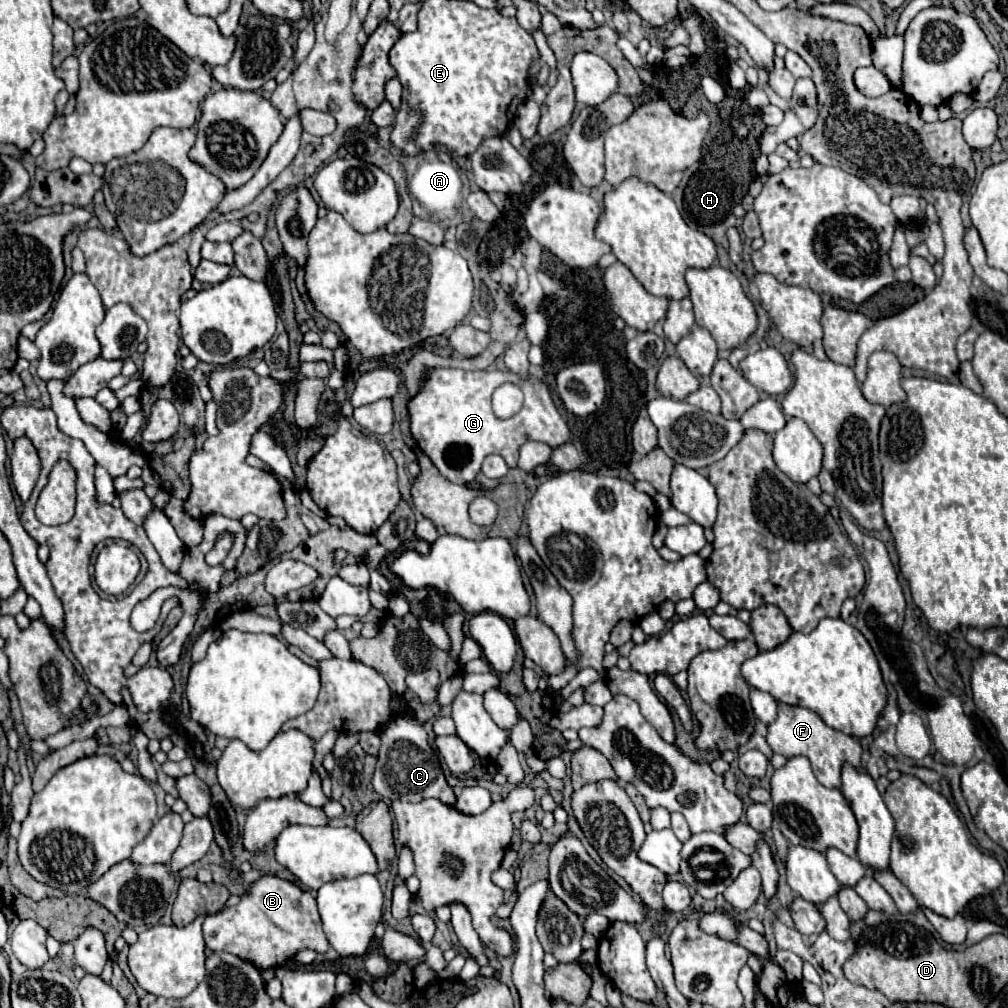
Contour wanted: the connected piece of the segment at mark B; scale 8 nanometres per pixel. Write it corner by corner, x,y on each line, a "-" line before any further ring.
271,874
251,882
247,892
239,896
239,904
233,908
207,916
203,922
203,936
207,948
235,954
261,970
279,968
283,966
283,960
289,960
305,948
319,954
329,950
329,940
323,932
315,898
295,882

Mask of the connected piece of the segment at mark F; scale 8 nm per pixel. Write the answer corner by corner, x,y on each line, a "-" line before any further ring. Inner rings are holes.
779,704
779,714
777,714
777,720
769,726
767,742
773,748
773,752
783,754
785,758
795,758
795,756
809,758
817,780
827,788
839,788
841,786
843,764
851,764
857,770
863,768
863,764
861,764
863,748
861,748
859,740
829,728
813,710
803,708
803,706

